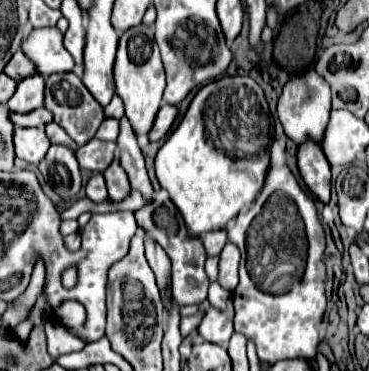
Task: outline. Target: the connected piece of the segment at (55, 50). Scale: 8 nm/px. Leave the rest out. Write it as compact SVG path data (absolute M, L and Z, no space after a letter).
M58 27L32 29L22 45L26 57L32 59L36 73L48 77L58 71L72 71L74 59L62 45L62 33Z

